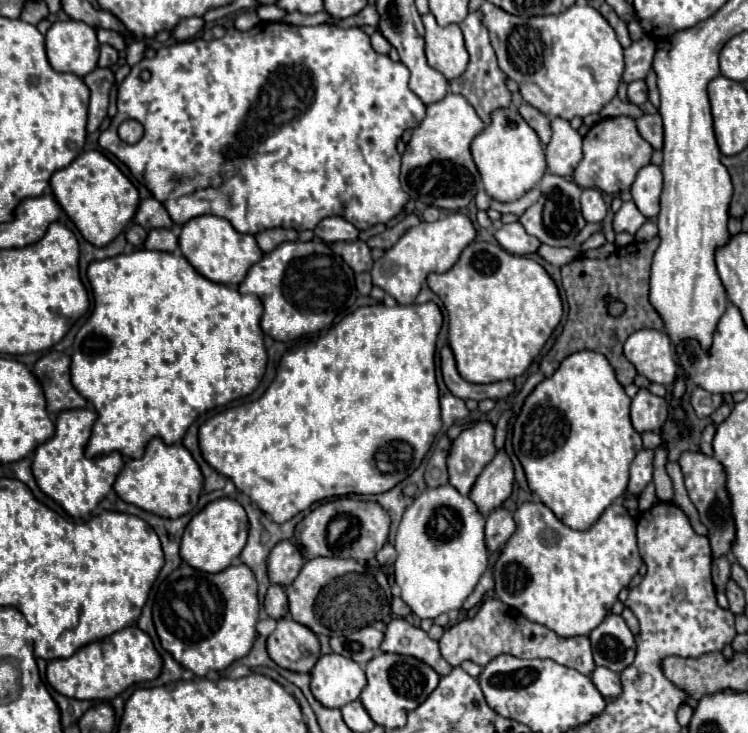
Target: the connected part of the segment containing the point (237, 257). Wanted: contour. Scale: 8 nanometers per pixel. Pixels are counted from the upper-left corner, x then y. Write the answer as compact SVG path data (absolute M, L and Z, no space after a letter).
M200 215L190 219L188 223L182 225L180 229L180 251L184 257L188 257L190 265L194 265L194 269L208 277L214 283L222 283L222 285L232 285L238 287L242 283L242 279L246 277L248 269L260 261L260 257L264 255L254 239L254 235L244 235L238 233L228 219L216 217L216 215Z

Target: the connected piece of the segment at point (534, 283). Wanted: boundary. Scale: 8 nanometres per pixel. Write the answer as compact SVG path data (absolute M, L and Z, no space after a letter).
M470 243L452 269L428 275L428 287L444 301L448 311L448 339L456 357L458 373L472 383L496 383L520 377L538 357L564 313L558 287L546 269L534 259L504 251L496 243Z

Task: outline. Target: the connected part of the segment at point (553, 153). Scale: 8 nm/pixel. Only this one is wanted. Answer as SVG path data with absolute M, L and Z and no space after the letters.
M554 117L550 121L552 137L546 145L548 169L560 177L572 177L582 157L582 137L570 127L566 119Z

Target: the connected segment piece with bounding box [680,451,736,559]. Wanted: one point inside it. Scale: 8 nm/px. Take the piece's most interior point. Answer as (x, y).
(705, 477)

